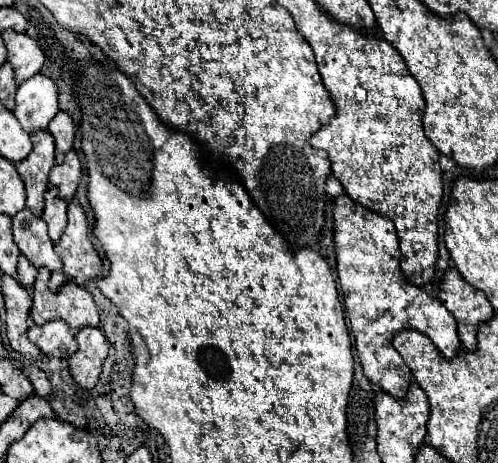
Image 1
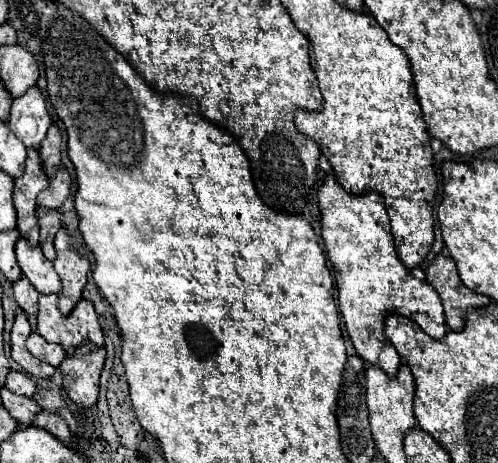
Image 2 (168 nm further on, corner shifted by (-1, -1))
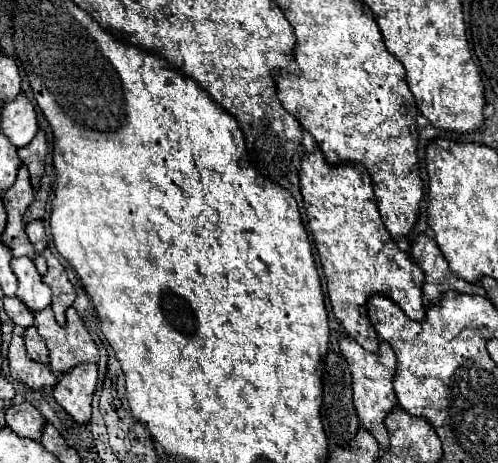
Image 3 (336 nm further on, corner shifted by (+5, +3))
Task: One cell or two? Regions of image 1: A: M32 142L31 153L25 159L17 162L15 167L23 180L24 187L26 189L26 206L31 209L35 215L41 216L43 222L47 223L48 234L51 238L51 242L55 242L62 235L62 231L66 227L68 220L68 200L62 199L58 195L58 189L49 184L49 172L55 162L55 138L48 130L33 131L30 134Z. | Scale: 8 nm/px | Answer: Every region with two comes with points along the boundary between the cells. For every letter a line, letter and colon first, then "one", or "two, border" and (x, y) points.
A: two, border (50, 186), (44, 193), (41, 215)

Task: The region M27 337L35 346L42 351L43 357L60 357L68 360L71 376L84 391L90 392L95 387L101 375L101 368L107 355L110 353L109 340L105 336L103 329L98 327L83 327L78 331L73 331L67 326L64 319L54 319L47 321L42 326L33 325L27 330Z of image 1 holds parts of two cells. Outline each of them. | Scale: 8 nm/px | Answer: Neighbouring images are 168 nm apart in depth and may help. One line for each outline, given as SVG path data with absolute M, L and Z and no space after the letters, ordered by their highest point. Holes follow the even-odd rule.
M64 319L47 321L42 326L33 325L27 330L27 337L42 351L43 357L69 360L78 351L75 331Z
M100 326L83 327L75 331L75 334L78 351L69 357L68 368L78 385L90 392L99 381L103 362L111 346Z

